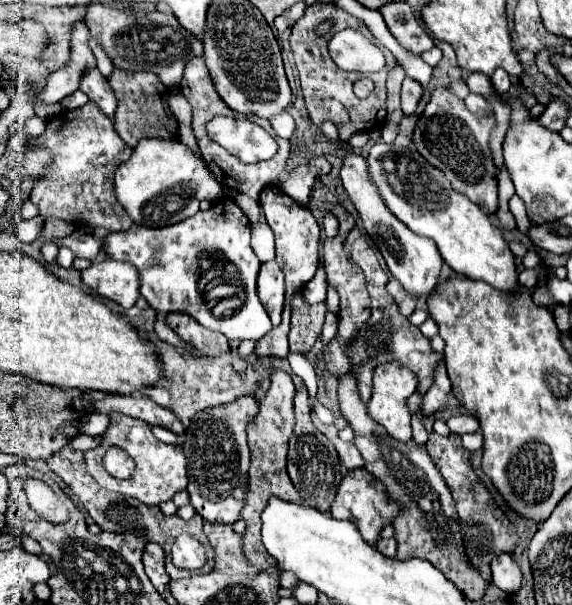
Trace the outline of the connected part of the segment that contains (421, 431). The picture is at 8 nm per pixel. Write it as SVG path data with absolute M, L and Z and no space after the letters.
M417 415L413 417L411 427L413 427L413 441L417 445L425 445L427 443L427 431L425 431L425 427L423 427L423 423L421 423L421 419Z

